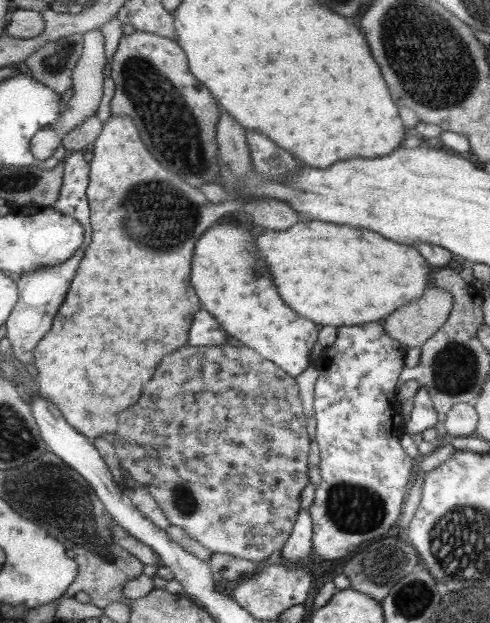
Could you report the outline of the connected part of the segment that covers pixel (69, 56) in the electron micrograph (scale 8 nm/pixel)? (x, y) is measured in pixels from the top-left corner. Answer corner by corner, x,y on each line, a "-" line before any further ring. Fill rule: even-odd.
83,35
47,41
25,59
32,75
56,93
63,94
72,85
71,73
83,52

